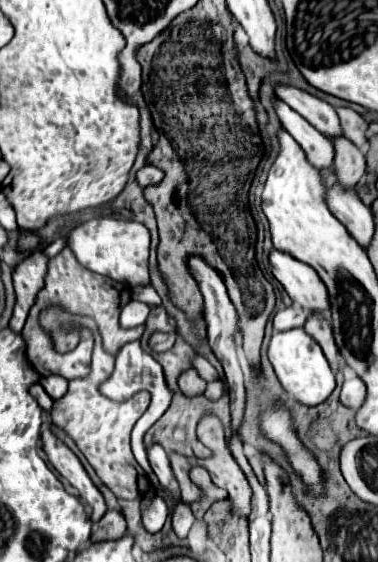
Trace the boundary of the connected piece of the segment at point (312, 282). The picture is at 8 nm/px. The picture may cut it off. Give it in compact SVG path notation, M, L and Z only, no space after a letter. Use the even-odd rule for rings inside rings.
M272 249L270 267L272 275L282 283L284 291L294 303L298 303L302 309L308 309L310 313L328 313L328 291L312 267L276 249Z

